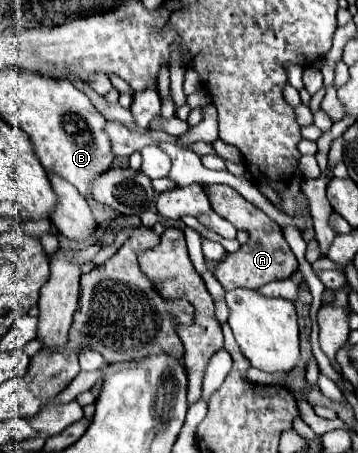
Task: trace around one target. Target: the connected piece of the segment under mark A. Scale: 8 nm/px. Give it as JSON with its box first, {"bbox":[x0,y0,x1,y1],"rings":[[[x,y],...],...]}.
{"bbox":[207,185,297,291],"rings":[[[209,185],[207,197],[217,215],[231,221],[237,229],[249,231],[249,241],[237,253],[225,255],[215,267],[215,277],[227,291],[237,289],[237,287],[259,289],[265,283],[287,279],[297,271],[297,259],[295,259],[293,251],[289,249],[281,227],[275,221],[271,221],[261,209],[257,209],[253,203],[243,199],[229,185]]]}

